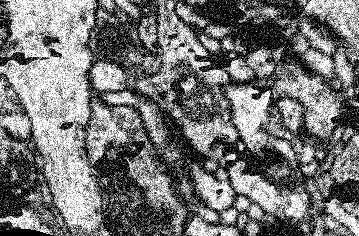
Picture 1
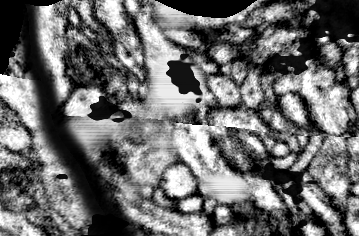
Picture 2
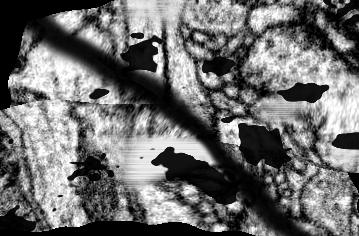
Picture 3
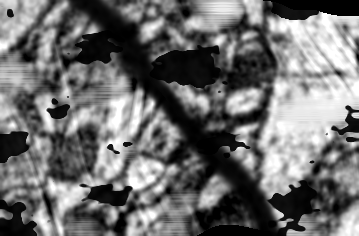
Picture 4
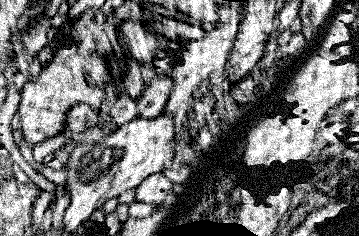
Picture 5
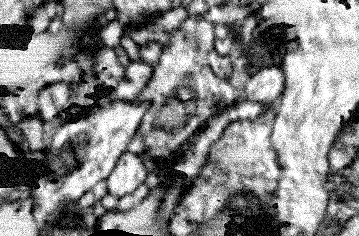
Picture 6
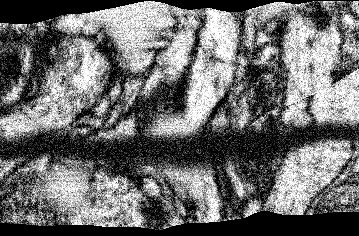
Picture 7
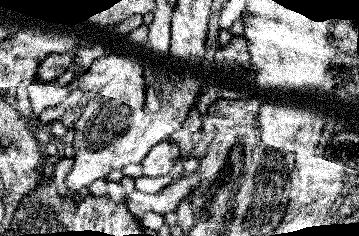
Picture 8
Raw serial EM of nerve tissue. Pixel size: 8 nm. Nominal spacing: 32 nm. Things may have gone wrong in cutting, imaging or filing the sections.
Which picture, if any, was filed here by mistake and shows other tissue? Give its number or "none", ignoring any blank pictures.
none

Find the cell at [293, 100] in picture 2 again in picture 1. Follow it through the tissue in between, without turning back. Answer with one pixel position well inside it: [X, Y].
[293, 114]

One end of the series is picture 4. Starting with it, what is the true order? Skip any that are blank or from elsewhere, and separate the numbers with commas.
4, 6, 1, 2, 5, 8, 3, 7

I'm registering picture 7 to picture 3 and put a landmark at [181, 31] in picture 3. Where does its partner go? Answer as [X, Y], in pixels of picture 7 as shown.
[176, 34]

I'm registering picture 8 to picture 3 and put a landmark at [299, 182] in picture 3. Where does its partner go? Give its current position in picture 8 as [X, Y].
[39, 134]

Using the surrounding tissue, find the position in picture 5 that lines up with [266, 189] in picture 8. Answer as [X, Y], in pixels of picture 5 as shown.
[214, 192]

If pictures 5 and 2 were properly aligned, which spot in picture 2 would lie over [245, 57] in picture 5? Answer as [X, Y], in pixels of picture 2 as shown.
[128, 55]

